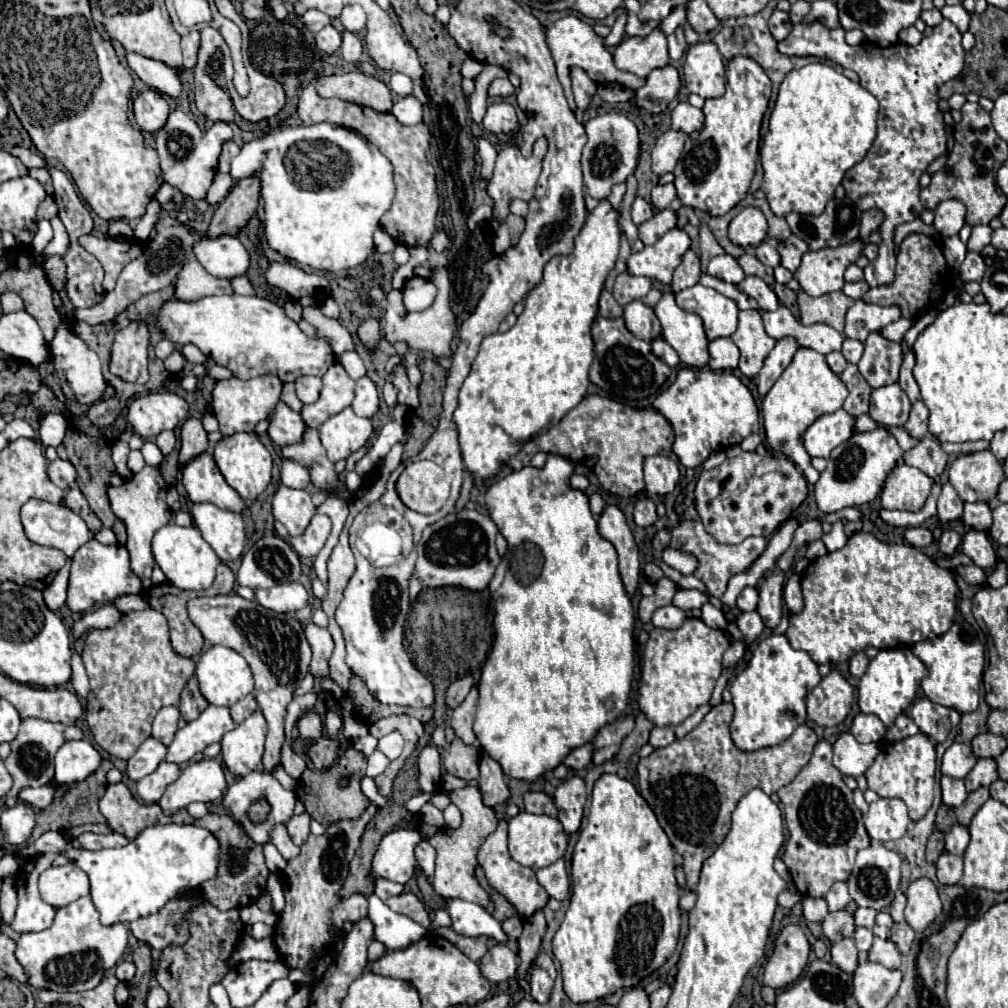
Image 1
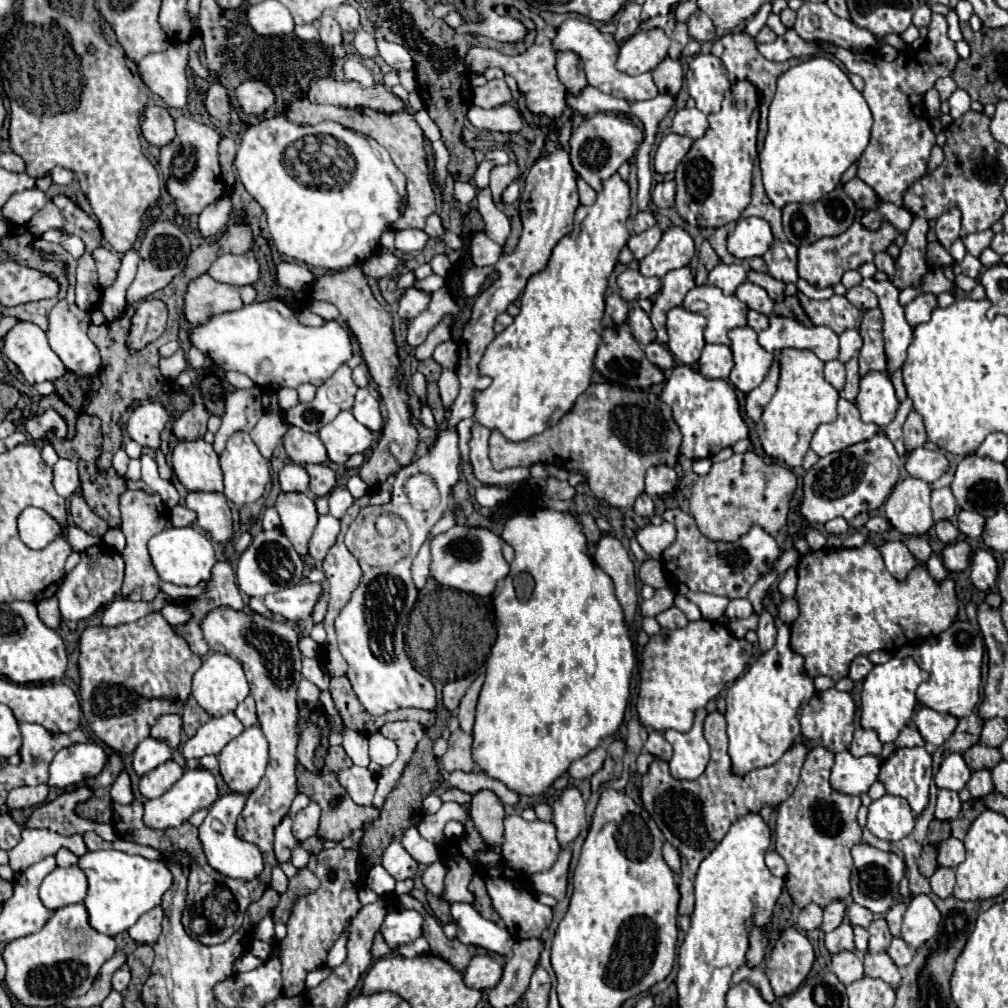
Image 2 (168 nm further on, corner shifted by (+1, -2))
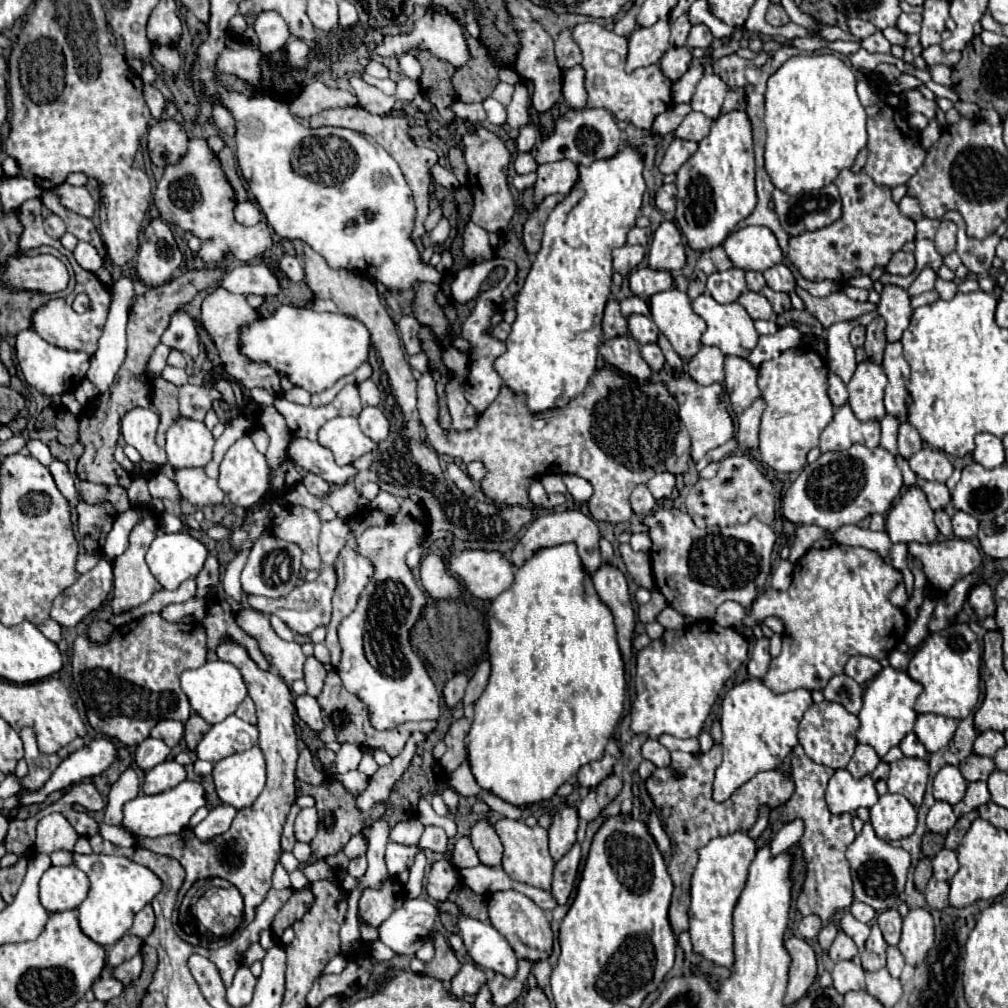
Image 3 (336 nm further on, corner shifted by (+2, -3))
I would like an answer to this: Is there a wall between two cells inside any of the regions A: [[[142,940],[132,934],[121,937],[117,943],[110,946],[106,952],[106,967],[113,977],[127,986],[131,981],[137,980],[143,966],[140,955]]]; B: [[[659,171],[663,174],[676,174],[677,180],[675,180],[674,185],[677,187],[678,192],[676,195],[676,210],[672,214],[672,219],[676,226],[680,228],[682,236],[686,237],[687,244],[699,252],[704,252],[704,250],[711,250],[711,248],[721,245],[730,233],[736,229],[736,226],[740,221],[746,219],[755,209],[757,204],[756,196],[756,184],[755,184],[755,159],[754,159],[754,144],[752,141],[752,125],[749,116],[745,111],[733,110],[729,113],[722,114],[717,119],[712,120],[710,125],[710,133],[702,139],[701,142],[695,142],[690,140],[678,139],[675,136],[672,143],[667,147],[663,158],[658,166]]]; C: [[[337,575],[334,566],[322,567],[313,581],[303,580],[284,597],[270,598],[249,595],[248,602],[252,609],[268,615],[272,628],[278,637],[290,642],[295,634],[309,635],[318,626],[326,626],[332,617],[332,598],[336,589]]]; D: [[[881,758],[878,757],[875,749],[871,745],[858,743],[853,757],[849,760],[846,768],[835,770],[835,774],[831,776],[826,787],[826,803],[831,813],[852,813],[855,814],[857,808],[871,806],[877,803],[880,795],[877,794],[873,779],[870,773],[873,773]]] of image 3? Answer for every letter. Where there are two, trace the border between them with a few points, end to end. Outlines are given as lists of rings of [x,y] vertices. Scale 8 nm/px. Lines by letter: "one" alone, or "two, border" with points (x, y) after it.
A: two, border (139, 954), (135, 954), (110, 970)
B: two, border (698, 142), (696, 149), (676, 171), (676, 174)
C: two, border (268, 616), (271, 613), (275, 614), (295, 633)
D: two, border (846, 767), (856, 777), (864, 774), (869, 775)

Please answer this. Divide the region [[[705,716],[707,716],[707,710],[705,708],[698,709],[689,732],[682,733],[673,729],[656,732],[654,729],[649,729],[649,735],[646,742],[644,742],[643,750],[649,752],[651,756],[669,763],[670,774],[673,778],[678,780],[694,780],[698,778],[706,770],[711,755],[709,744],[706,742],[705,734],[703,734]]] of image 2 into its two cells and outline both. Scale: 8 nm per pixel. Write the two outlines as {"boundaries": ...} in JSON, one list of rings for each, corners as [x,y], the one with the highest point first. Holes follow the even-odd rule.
{"boundaries":[[[[698,709],[689,732],[673,729],[663,732],[666,741],[672,745],[673,755],[669,761],[669,770],[678,780],[694,780],[704,773],[710,761],[711,750],[703,734],[703,725],[707,710]]],[[[649,729],[648,731],[649,735],[646,742],[644,742],[643,750],[649,752],[651,756],[669,763],[673,755],[672,745],[666,741],[663,732],[656,732],[654,729]]]]}

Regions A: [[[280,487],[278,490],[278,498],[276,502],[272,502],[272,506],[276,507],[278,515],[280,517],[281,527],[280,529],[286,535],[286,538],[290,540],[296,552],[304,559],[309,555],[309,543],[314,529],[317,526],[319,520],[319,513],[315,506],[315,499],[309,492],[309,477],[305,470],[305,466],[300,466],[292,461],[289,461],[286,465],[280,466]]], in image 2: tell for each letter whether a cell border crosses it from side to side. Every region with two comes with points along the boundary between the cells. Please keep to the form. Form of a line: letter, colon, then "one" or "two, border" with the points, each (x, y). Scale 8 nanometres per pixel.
A: two, border (279, 490), (294, 491), (308, 492)

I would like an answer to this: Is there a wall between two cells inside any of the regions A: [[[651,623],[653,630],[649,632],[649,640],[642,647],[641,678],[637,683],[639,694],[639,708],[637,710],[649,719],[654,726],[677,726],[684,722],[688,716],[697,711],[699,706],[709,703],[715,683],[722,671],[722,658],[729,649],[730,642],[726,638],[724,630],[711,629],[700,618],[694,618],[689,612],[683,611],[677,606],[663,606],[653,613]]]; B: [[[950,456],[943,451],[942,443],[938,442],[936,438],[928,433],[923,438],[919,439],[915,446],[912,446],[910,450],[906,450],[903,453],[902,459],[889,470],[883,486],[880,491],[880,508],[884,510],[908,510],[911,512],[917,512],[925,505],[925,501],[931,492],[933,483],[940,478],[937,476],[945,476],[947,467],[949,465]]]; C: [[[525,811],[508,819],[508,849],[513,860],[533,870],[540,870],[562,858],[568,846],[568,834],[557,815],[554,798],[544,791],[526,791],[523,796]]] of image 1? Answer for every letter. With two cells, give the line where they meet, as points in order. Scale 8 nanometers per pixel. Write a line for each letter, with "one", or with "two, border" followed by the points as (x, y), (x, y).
A: two, border (689, 616), (681, 625), (675, 628), (654, 627)
B: two, border (901, 460), (909, 465), (918, 467), (936, 480)
C: two, border (525, 811), (541, 814), (556, 817)

